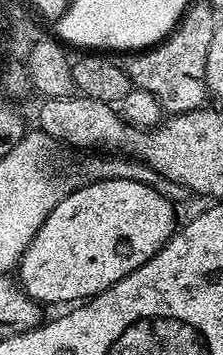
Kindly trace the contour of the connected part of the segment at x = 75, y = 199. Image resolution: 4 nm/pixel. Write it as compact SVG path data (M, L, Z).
M96 179L86 181L83 187L73 191L74 188L48 213L47 219L32 237L16 266L17 282L27 297L36 300L40 305L74 305L79 301L94 298L100 292L116 285L116 281L140 269L140 265L147 263L173 237L176 230L173 205L156 188L149 187L138 179Z

